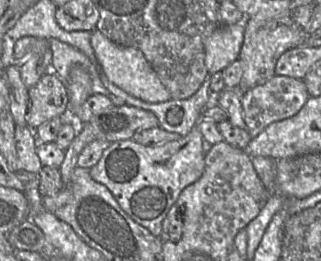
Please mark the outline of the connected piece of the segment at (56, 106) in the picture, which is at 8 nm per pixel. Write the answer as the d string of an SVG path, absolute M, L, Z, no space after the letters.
M55 73L44 75L32 88L28 89L29 108L26 125L32 130L53 118L58 118L68 110L66 82Z

